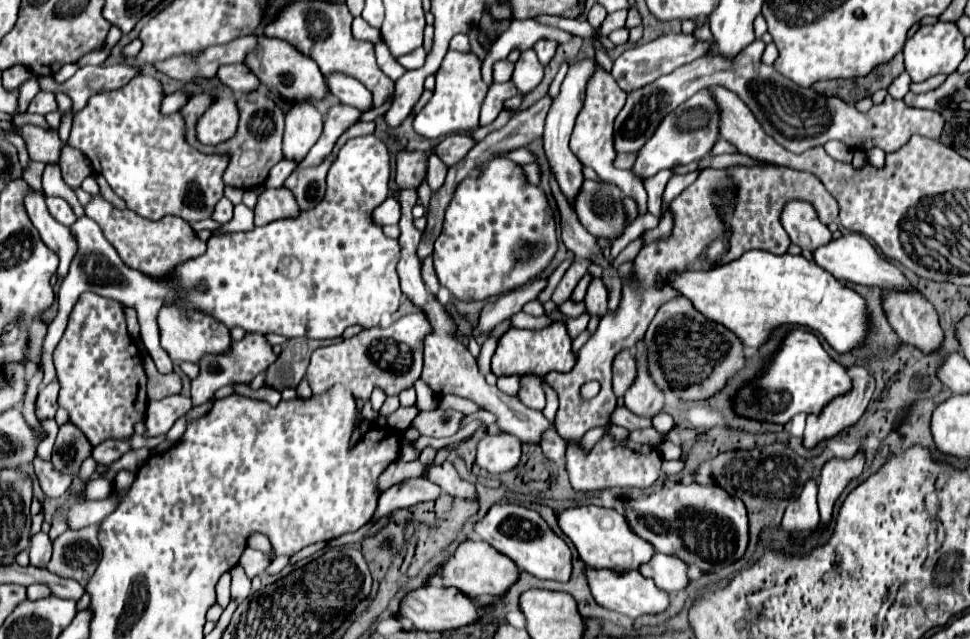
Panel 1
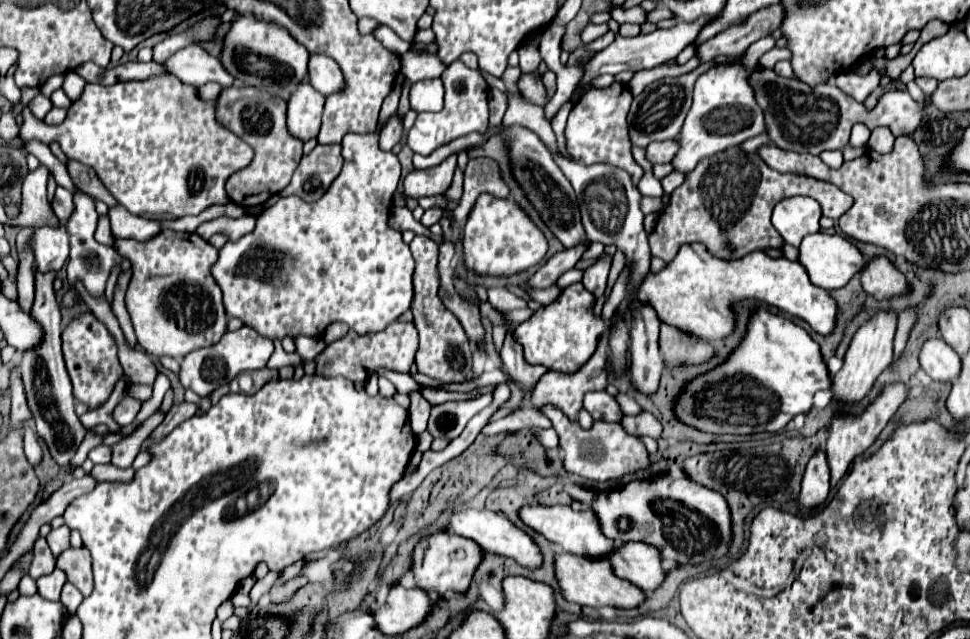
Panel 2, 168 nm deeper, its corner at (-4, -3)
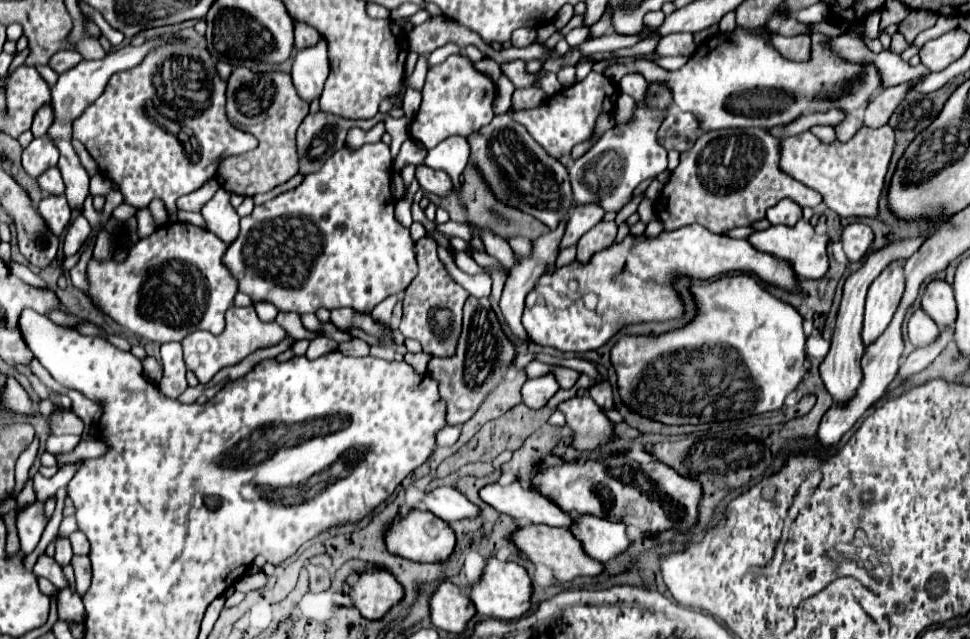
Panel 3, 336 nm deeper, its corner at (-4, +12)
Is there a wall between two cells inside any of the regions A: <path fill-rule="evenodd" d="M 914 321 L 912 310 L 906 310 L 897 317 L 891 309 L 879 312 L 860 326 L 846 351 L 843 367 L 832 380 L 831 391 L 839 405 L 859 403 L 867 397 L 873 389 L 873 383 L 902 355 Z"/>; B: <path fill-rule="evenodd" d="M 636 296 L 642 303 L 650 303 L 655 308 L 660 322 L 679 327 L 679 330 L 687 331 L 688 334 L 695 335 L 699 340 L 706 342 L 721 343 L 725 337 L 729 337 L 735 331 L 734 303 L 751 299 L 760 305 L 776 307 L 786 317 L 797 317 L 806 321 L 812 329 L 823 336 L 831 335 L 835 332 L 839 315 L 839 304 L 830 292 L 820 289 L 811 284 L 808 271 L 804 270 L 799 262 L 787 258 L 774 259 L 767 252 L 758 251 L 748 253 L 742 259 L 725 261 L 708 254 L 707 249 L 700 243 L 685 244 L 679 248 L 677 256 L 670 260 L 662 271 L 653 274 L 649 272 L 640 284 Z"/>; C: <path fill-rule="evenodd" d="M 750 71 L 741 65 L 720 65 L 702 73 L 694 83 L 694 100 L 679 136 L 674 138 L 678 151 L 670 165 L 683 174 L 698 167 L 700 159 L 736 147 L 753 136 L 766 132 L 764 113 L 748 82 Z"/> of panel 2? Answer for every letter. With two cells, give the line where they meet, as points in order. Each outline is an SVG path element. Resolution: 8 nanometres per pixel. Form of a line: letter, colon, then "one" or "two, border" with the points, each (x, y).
A: two, border (897, 317), (893, 335), (894, 359)
B: one
C: one

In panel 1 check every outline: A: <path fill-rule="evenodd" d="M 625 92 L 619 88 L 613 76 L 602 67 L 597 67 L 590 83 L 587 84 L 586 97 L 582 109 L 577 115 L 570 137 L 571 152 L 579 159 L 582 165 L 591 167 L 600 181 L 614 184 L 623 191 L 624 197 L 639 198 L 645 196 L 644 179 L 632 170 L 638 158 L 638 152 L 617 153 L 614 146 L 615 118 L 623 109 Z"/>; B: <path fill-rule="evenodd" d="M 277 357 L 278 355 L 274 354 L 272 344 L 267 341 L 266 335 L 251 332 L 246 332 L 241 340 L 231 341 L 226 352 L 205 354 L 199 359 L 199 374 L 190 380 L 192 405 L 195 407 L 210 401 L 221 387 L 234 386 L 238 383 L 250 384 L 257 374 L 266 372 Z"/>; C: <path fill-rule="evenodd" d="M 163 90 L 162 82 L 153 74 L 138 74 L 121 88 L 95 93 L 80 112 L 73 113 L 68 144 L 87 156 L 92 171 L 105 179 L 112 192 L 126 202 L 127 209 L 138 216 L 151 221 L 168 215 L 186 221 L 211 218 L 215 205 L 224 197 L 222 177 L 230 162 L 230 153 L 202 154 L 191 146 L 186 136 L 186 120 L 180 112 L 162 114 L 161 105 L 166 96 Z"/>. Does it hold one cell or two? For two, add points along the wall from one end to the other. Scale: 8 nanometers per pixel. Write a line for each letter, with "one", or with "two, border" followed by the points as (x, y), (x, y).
A: two, border (618, 153), (613, 163), (617, 167), (631, 169)
B: one
C: one

